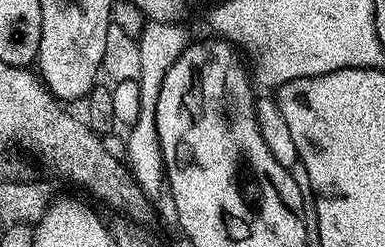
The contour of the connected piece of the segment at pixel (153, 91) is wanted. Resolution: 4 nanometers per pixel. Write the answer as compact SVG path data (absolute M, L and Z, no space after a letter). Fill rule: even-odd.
M148 21L137 44L140 55L140 73L137 78L140 94L140 113L138 118L128 129L127 159L133 177L140 189L151 202L157 201L161 192L165 190L165 169L162 162L161 144L158 142L158 132L155 126L155 109L158 106L159 90L163 90L163 78L167 78L167 70L183 54L185 45L190 43L191 36L181 29L180 23Z

